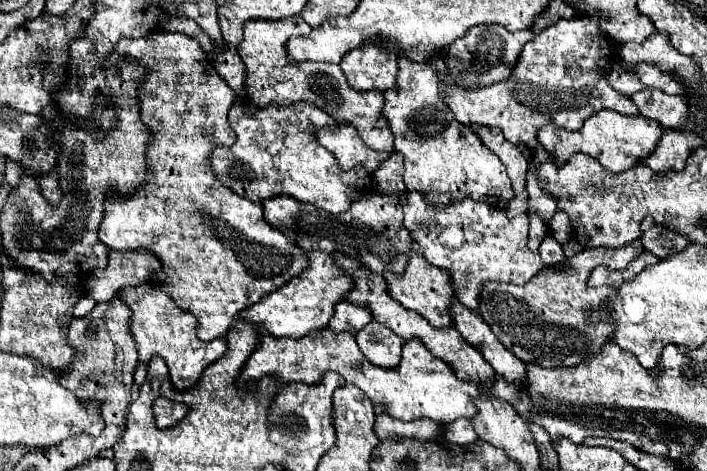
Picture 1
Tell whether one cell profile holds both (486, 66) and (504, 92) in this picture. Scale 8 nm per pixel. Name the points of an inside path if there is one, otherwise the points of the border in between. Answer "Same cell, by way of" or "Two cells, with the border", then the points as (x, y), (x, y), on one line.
Two cells, with the border (453, 87), (476, 90), (482, 87), (489, 87), (490, 85), (494, 86), (499, 82), (506, 82), (510, 78), (516, 63), (518, 63), (523, 49)

